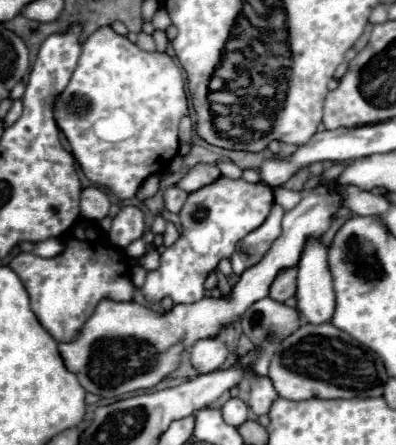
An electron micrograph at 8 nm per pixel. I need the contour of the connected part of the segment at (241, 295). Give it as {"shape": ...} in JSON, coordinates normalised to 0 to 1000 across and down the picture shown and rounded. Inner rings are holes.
{"shape":[[[828,420],[788,425],[712,497],[712,528],[687,546],[657,591],[621,604],[586,654],[566,667],[510,667],[490,681],[449,681],[429,699],[399,703],[354,681],[253,676],[232,712],[217,721],[202,757],[182,771],[152,771],[152,798],[172,834],[182,834],[202,865],[263,897],[298,897],[348,874],[384,874],[424,838],[444,834],[460,793],[500,762],[551,757],[571,735],[616,708],[616,699],[667,672],[702,609],[747,600],[778,533],[813,533],[838,501],[838,483],[859,465],[859,443],[838,438]]]}

